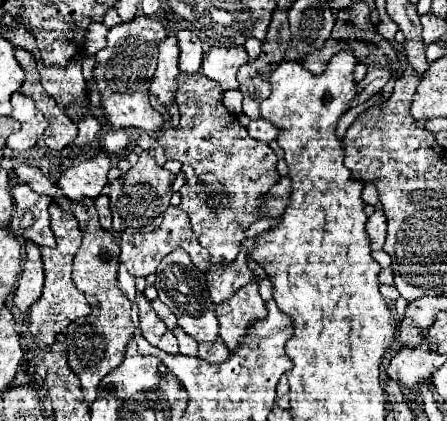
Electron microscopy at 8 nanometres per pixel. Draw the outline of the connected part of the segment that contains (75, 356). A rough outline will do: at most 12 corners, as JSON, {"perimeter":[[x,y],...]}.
{"perimeter":[[94,199],[72,203],[84,233],[74,285],[92,315],[66,331],[88,405],[134,335],[118,287],[118,241]]}

